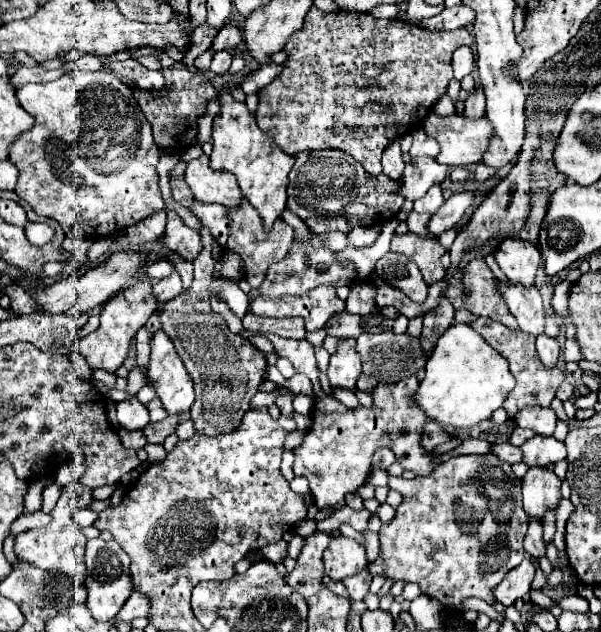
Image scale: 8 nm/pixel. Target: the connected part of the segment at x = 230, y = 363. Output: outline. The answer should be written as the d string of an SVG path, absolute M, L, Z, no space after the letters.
M202 229L202 253L194 259L194 283L188 291L180 293L172 301L162 303L160 323L164 333L172 339L178 355L182 357L196 389L196 401L190 409L196 431L212 427L208 419L216 419L216 411L248 411L252 399L252 383L262 383L266 375L266 355L256 349L248 339L234 335L226 321L210 309L208 283L214 271L212 259L212 235Z

